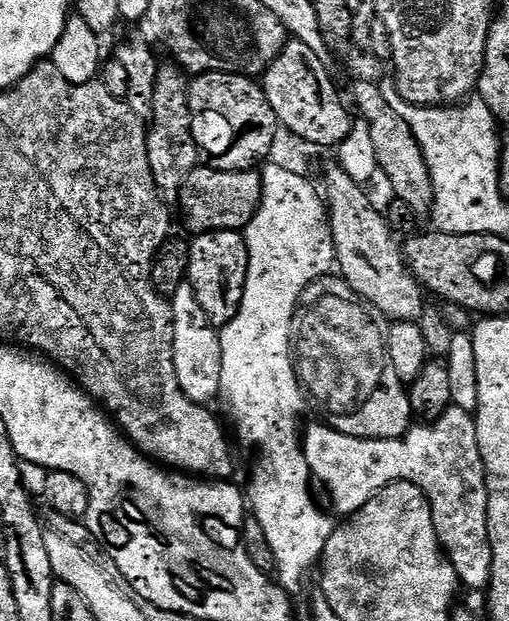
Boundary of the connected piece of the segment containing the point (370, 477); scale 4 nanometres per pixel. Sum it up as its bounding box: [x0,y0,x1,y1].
[303,406,493,589]

